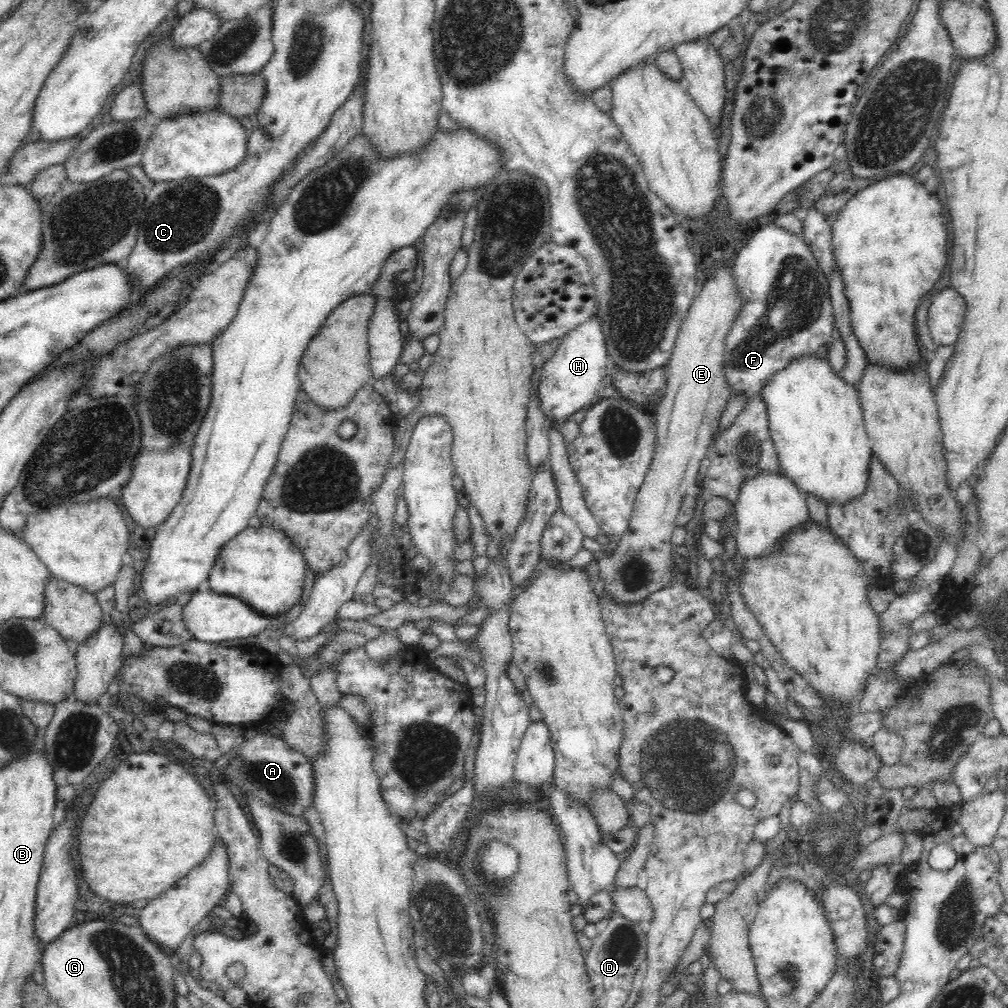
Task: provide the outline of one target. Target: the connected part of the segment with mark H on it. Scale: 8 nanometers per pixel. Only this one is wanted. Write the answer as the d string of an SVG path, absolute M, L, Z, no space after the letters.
M597 315L582 322L561 338L560 346L552 358L549 358L537 373L540 408L547 420L563 426L578 410L588 408L598 401L602 380L608 372L607 359L607 344Z

